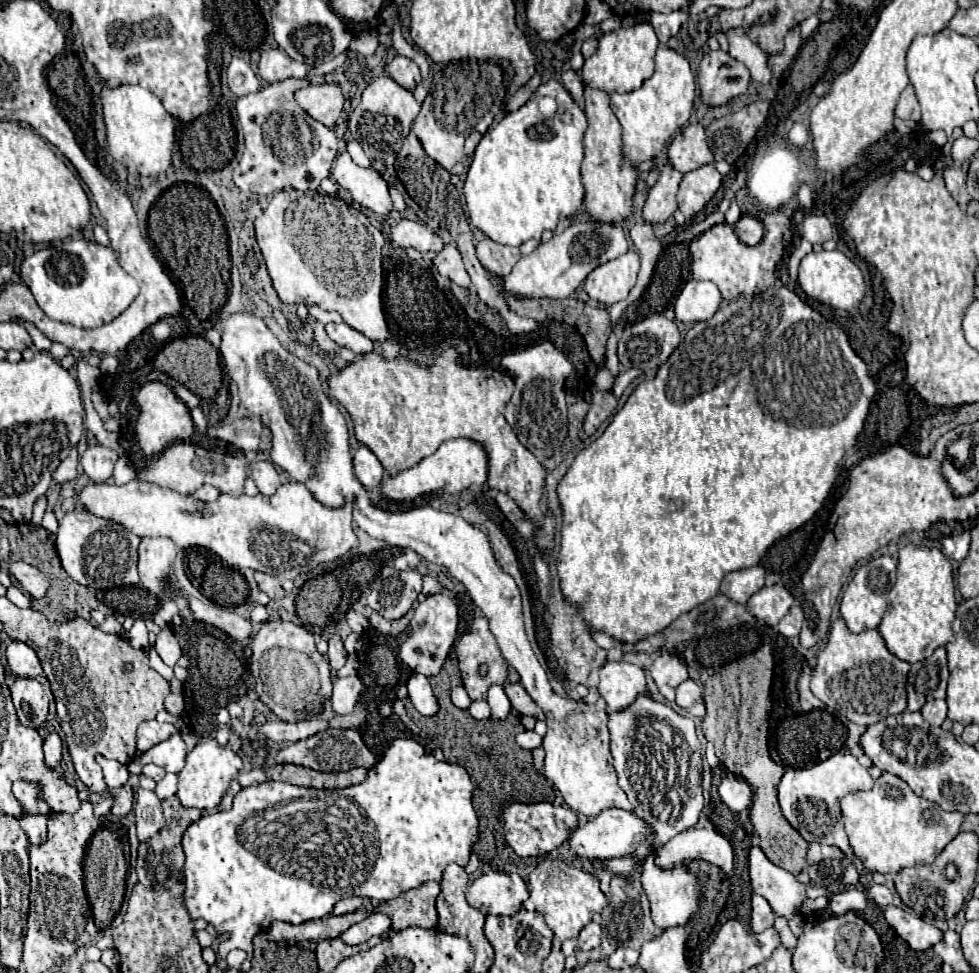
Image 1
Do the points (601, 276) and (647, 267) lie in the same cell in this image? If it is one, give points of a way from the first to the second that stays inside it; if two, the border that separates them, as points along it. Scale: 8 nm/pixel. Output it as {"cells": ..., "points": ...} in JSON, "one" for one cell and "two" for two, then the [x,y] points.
{"cells":"two","points":[[609,306],[626,299],[630,290],[637,282],[641,259],[639,252],[632,246]]}

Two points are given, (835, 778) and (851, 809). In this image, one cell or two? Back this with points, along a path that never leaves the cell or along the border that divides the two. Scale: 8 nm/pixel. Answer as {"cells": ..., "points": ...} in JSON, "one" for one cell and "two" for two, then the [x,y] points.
{"cells":"two","points":[[853,856],[852,847],[850,847],[848,836],[841,822],[840,801],[848,793],[870,790],[874,786],[875,780]]}

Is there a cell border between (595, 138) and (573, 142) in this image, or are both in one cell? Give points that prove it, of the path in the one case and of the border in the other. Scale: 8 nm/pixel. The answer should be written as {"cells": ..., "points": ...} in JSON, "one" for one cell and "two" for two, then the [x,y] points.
{"cells":"two","points":[[583,209],[585,202],[585,187],[582,183],[581,166],[585,157],[584,135],[586,134],[587,129],[587,117],[584,110]]}

